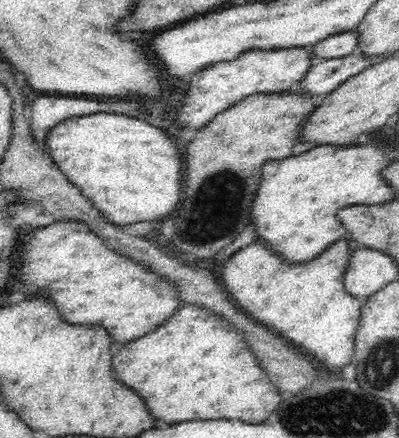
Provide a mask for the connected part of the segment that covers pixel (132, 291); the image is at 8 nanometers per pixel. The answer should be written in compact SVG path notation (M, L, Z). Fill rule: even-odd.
M57 221L48 227L32 229L32 232L23 235L22 257L18 269L18 281L28 285L26 297L36 294L50 295L56 309L60 309L60 318L74 325L88 325L98 323L106 327L112 341L134 341L140 335L147 335L156 330L166 319L170 319L180 309L178 286L168 282L164 276L152 273L152 270L140 263L134 263L128 257L122 257L112 248L106 247L104 240L96 236L85 223L81 221Z

